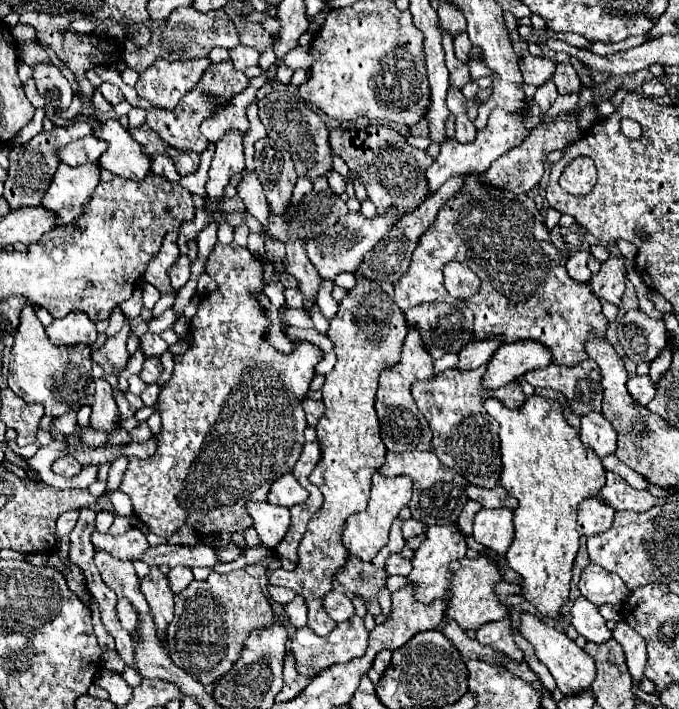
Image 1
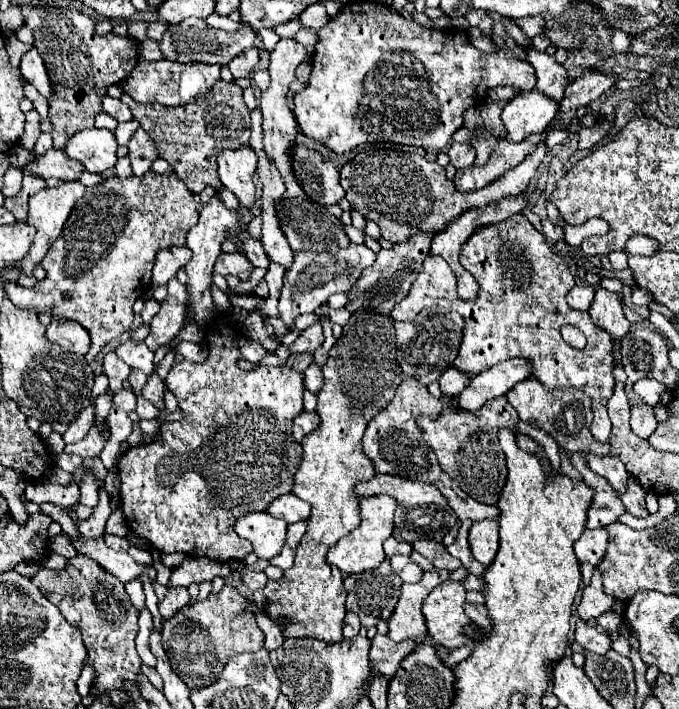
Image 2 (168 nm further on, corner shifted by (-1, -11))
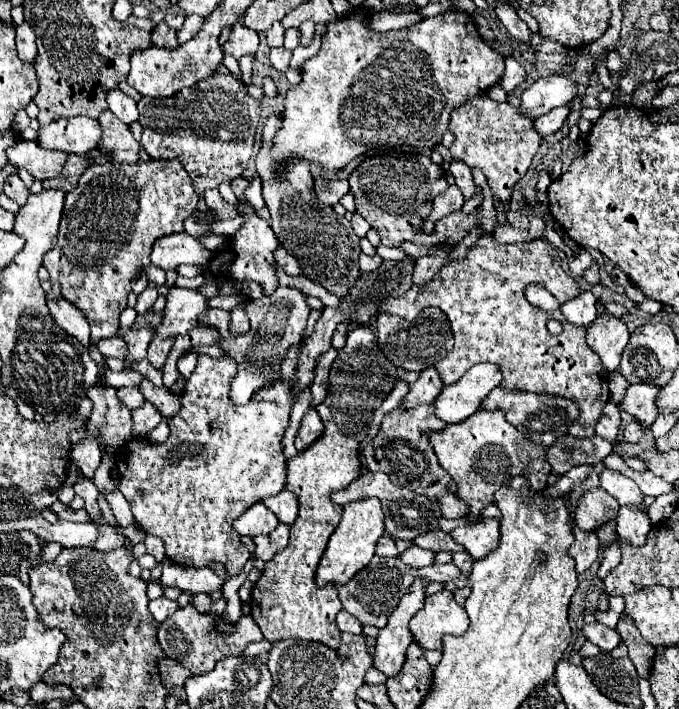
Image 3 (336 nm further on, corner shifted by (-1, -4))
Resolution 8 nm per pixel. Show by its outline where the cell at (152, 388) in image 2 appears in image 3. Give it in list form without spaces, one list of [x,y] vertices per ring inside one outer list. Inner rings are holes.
[[[143,378],[143,382],[139,384],[139,390],[145,396],[145,400],[155,404],[155,408],[161,412],[163,418],[171,418],[181,410],[179,398],[175,394],[171,394],[167,388],[155,386],[149,378]]]

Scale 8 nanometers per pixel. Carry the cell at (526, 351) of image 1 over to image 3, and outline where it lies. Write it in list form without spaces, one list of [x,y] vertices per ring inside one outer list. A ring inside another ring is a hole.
[[[475,364],[461,380],[445,386],[441,396],[435,398],[435,414],[445,424],[465,420],[481,406],[487,392],[501,384],[501,380],[503,374],[495,364]]]

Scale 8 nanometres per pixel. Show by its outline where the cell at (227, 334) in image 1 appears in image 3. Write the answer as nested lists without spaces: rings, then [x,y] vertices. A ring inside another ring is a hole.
[[[199,354],[197,358],[197,366],[193,370],[193,374],[189,376],[189,380],[185,382],[185,390],[183,390],[183,396],[181,396],[181,410],[171,416],[167,420],[169,428],[171,428],[171,434],[165,442],[161,444],[153,444],[149,442],[147,438],[133,438],[127,446],[119,448],[115,452],[115,466],[117,466],[117,472],[119,472],[119,490],[121,494],[127,498],[131,510],[133,510],[133,516],[135,516],[135,524],[147,532],[147,534],[153,534],[153,536],[159,536],[163,542],[165,542],[165,550],[167,550],[167,558],[175,564],[181,564],[181,566],[195,566],[195,568],[203,568],[207,566],[211,560],[217,560],[217,562],[223,562],[227,566],[227,572],[229,576],[237,576],[245,562],[251,558],[247,546],[241,542],[241,536],[233,530],[233,520],[239,518],[249,506],[261,502],[265,496],[273,496],[273,494],[279,494],[283,488],[285,488],[285,482],[287,482],[287,460],[283,456],[283,446],[281,446],[281,440],[283,440],[283,434],[289,426],[289,414],[291,414],[291,408],[295,404],[293,400],[293,384],[289,380],[273,380],[271,384],[267,384],[265,388],[259,388],[253,398],[245,404],[245,406],[237,406],[233,404],[233,400],[229,398],[229,388],[231,388],[231,382],[237,374],[237,362],[233,358],[211,358],[207,354]]]

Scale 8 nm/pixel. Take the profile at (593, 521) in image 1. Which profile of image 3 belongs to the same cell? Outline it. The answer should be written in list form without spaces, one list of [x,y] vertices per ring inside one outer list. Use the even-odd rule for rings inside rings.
[[[575,528],[575,542],[569,548],[569,556],[577,564],[577,572],[585,572],[599,558],[599,538],[595,532]]]

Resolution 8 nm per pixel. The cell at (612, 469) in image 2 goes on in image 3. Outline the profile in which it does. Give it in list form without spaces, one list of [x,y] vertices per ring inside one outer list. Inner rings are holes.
[[[603,468],[603,472],[599,474],[599,480],[601,480],[601,488],[605,492],[609,492],[613,498],[617,498],[619,504],[639,506],[645,510],[643,494],[641,494],[639,486],[635,484],[635,480],[623,476],[621,472],[611,470],[611,468]]]

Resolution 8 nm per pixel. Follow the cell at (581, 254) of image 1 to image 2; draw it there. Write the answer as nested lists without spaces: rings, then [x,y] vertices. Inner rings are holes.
[[[575,285],[569,295],[567,295],[567,303],[571,309],[577,309],[577,311],[589,311],[591,303],[593,303],[593,297],[595,297],[595,291],[593,287],[579,287]]]

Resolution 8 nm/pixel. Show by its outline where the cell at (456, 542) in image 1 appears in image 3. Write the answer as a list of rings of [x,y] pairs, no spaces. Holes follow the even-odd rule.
[[[417,578],[415,584],[411,584],[409,592],[399,600],[395,612],[389,616],[389,622],[383,626],[383,630],[379,630],[373,664],[389,678],[395,676],[405,662],[407,648],[413,642],[409,620],[417,610],[423,608],[427,584],[427,580]]]

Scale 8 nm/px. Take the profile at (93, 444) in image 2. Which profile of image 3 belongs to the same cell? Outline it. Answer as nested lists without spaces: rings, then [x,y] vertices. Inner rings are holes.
[[[87,436],[87,440],[81,438],[77,444],[73,444],[71,460],[81,468],[85,478],[93,478],[93,472],[101,462],[101,450],[95,444],[95,440]]]

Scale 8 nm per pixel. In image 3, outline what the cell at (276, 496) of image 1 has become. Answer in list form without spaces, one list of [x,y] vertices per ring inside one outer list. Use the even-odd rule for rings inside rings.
[[[281,490],[275,496],[263,498],[263,504],[285,524],[293,524],[297,518],[297,512],[299,512],[299,498],[287,490]]]

